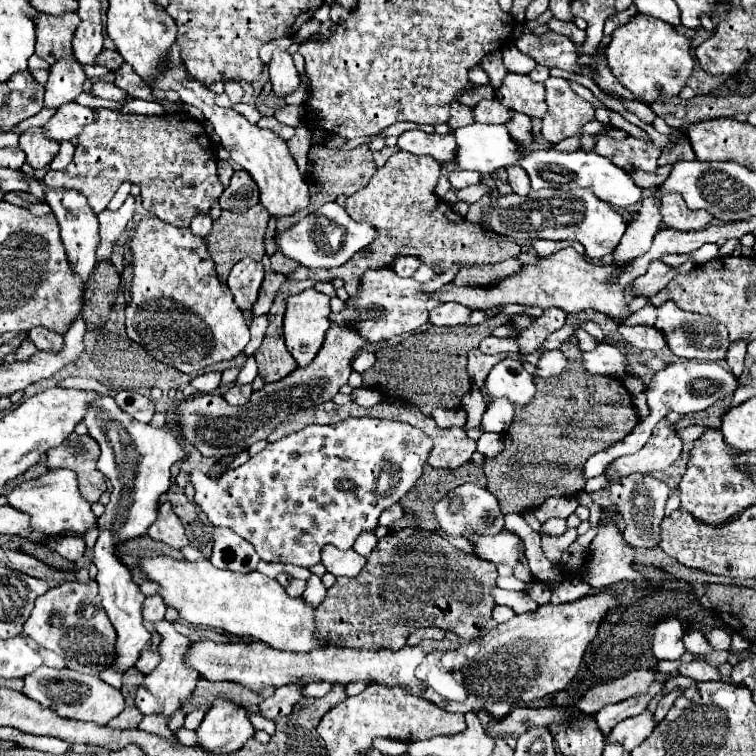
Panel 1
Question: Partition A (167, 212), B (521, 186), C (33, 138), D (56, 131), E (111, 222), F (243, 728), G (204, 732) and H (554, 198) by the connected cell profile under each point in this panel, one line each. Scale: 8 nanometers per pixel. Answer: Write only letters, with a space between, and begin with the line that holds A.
A
B
C
D
E
F G
H

